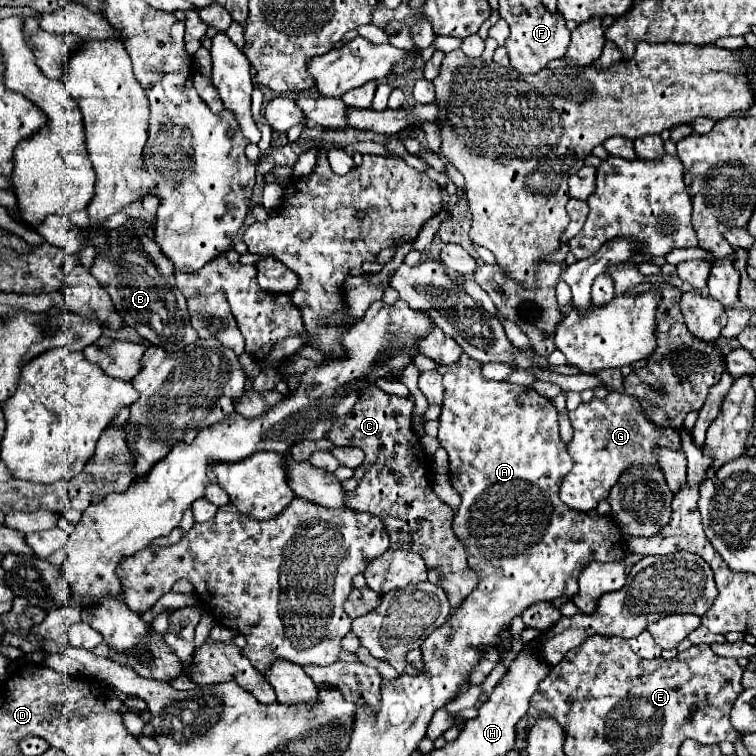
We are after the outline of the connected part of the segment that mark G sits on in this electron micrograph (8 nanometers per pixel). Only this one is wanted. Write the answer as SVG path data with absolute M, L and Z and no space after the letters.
M609 393L607 399L593 399L591 403L581 403L575 411L569 411L573 425L573 439L567 445L569 455L575 459L575 465L561 485L561 501L575 509L589 513L597 507L599 501L607 499L607 493L631 465L657 465L653 447L669 447L681 451L679 433L671 427L657 427L647 417L639 401L625 393Z

